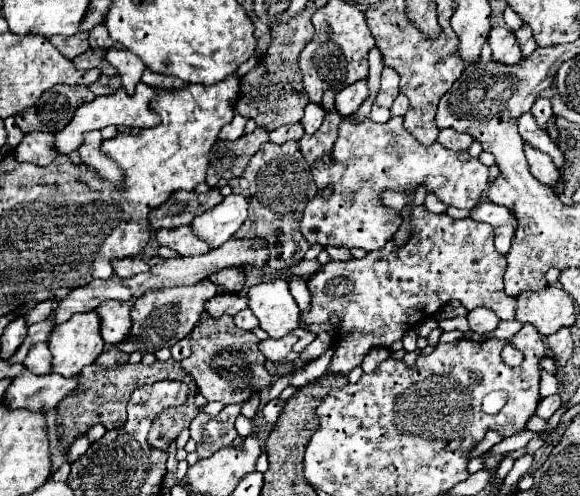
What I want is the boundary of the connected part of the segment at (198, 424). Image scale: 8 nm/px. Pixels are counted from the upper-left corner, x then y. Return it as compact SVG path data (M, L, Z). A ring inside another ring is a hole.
M227 405L215 417L207 417L205 413L199 413L193 419L189 431L191 431L191 439L197 443L197 453L201 459L211 457L221 447L231 445L231 441L237 437L233 423L239 411L241 411L241 405Z

